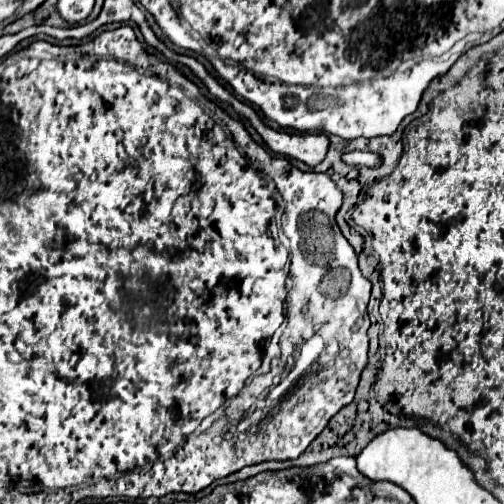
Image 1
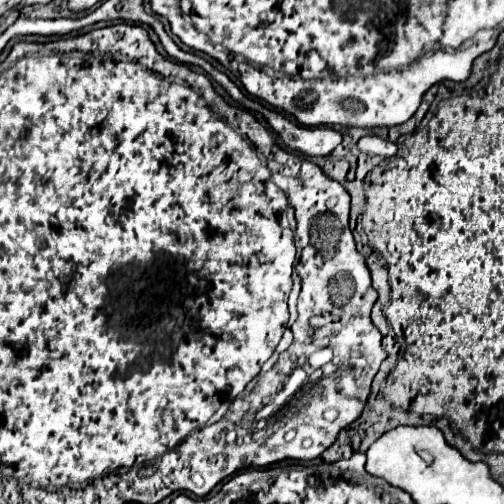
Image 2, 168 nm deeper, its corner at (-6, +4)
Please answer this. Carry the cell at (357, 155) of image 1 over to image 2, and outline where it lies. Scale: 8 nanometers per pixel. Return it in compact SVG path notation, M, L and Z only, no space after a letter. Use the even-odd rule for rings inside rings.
M364 136L358 140L358 150L364 154L372 154L372 156L382 156L382 158L392 158L396 154L396 144L378 138L378 136Z

